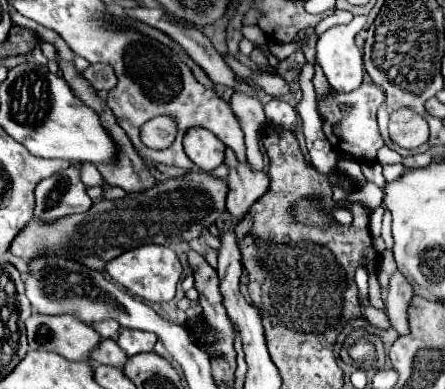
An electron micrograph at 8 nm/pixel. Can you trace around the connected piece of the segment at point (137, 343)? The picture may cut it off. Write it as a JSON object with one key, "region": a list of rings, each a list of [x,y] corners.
{"region":[[[123,329],[117,343],[119,347],[131,357],[131,355],[137,355],[137,353],[145,353],[145,351],[151,351],[153,345],[155,345],[157,337],[153,333],[147,333],[147,331],[135,331],[135,329]]]}

